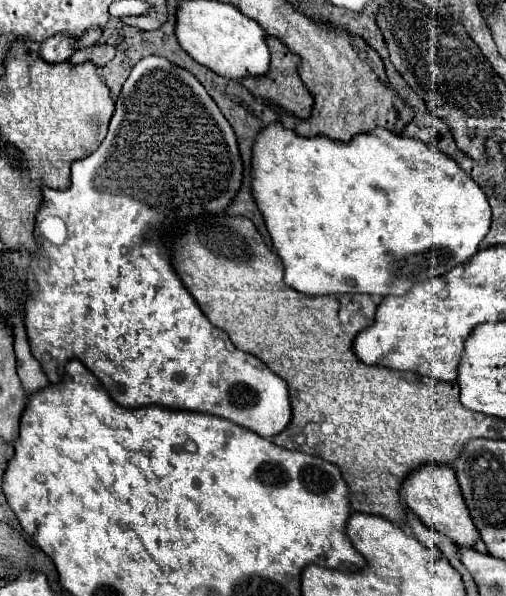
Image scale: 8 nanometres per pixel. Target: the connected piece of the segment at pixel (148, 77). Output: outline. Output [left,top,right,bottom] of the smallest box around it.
[26,56,292,438]

